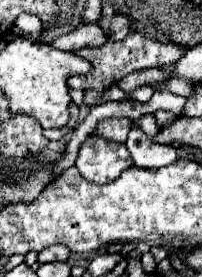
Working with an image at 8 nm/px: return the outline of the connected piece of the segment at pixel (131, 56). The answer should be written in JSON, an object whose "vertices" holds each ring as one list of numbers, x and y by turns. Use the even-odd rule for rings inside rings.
{"vertices":[[136,31,136,33,128,33,128,37,122,41,108,39,100,47,84,47,74,53,84,57,88,63,92,63,92,71,88,71,88,75,74,75,72,79,68,79,68,87,80,89,80,91,88,91,88,89,104,91,106,87,110,87,112,83,116,83,118,79,126,77,132,71,174,65,180,59,180,55,184,53,184,47,176,47,176,43,156,43,154,39,148,39,146,35]]}

